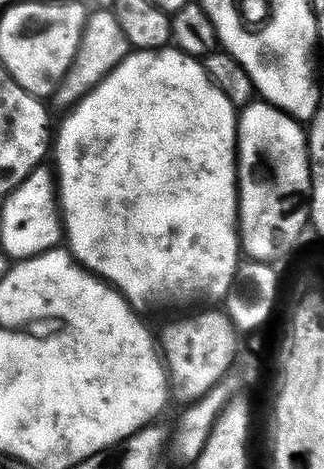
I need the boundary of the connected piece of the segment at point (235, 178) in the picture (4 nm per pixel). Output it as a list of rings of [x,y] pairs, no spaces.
[[[164,49],[161,51],[135,51],[127,56],[121,65],[117,65],[117,69],[113,69],[113,73],[109,73],[109,77],[105,77],[105,81],[101,81],[101,85],[97,85],[97,89],[90,91],[85,98],[82,99],[76,107],[70,108],[67,120],[63,124],[58,124],[57,134],[53,139],[53,164],[54,170],[57,172],[57,190],[59,192],[59,202],[61,204],[61,214],[63,216],[63,226],[65,228],[65,243],[69,248],[76,261],[87,268],[93,275],[99,276],[104,283],[110,283],[116,291],[125,296],[127,302],[136,309],[144,309],[143,307],[171,307],[174,303],[203,303],[199,305],[215,305],[226,299],[230,293],[230,287],[234,283],[235,274],[241,264],[241,240],[239,237],[239,169],[237,166],[237,140],[239,137],[239,121],[237,118],[237,109],[229,101],[229,97],[225,97],[225,93],[221,93],[221,89],[217,89],[217,85],[209,77],[209,73],[204,69],[202,62],[194,59],[192,55],[186,55],[184,51],[178,49]]]

